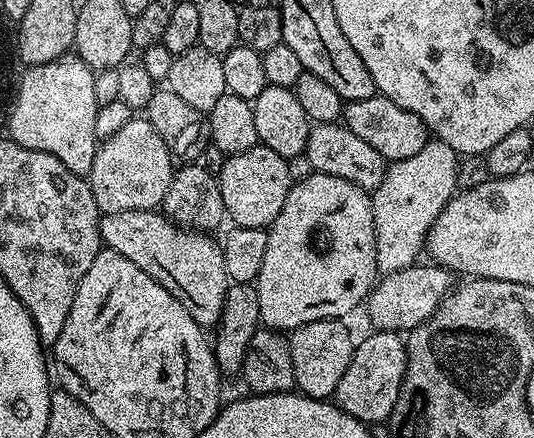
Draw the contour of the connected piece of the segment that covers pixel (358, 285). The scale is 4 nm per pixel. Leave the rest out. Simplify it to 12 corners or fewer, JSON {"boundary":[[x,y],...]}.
{"boundary":[[309,173],[267,227],[261,323],[343,319],[378,278],[372,195]]}

